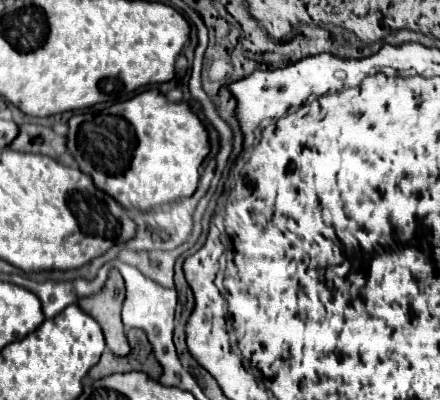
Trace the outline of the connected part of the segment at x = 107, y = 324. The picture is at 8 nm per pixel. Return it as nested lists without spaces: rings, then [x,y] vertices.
[[[112,270],[102,292],[78,300],[78,306],[100,324],[104,338],[106,338],[106,346],[116,356],[130,354],[126,332],[124,332],[124,326],[120,320],[120,310],[122,310],[124,298],[126,298],[124,280],[116,270]]]

